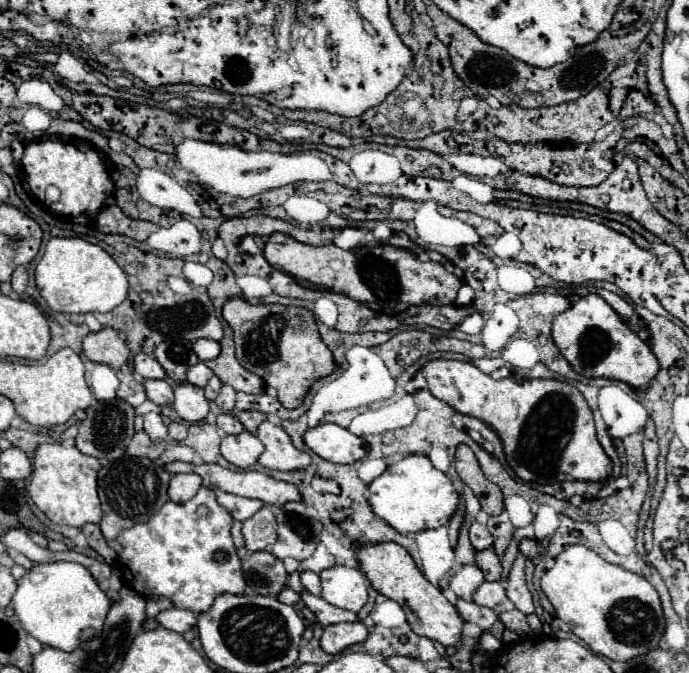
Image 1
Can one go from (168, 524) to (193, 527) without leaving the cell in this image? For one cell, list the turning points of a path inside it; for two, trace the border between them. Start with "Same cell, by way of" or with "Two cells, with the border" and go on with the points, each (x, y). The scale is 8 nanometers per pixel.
Same cell, by way of (181, 528)

